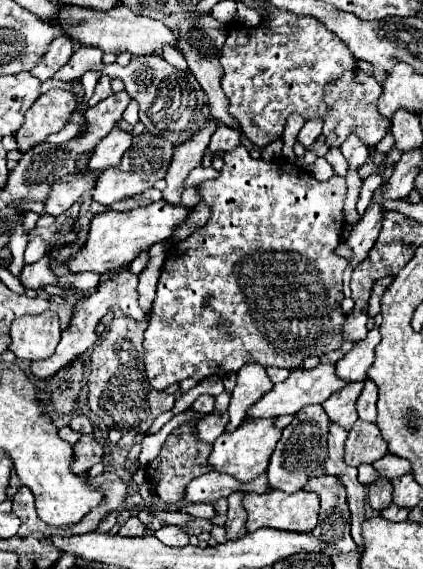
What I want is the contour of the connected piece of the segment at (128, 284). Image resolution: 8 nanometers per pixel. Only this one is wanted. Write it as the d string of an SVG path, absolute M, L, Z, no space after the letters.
M123 267L119 273L111 275L107 281L103 281L103 283L99 285L99 289L97 289L93 295L81 299L77 311L73 313L71 327L65 329L63 335L61 335L61 341L59 341L59 345L57 345L55 355L51 355L49 359L33 361L33 363L31 363L33 375L39 377L39 379L45 379L45 377L57 373L61 367L65 367L65 365L71 363L73 359L77 359L79 355L83 355L85 351L89 351L89 349L95 345L95 327L97 327L97 323L99 323L101 317L109 311L109 307L115 307L115 305L117 305L125 315L129 315L129 317L133 317L133 319L137 319L137 321L145 319L145 313L141 311L141 307L139 307L139 303L137 303L137 275L133 275L133 273L129 271L129 267Z

